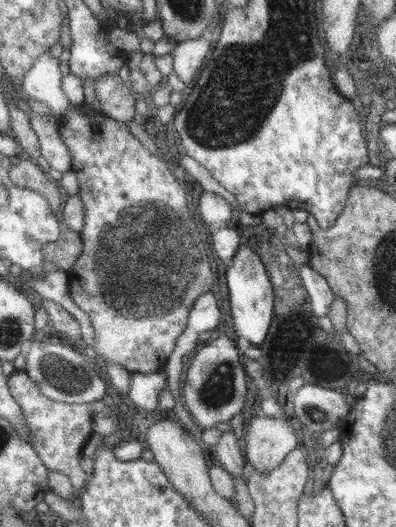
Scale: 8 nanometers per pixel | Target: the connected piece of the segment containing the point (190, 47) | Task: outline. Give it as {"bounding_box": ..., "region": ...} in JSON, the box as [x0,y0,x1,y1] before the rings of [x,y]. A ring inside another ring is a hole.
{"bounding_box":[170,36,211,84],"region":[[[200,36],[194,39],[182,40],[176,43],[170,55],[172,57],[172,69],[178,79],[184,84],[197,75],[206,53],[210,51],[211,37]]]}

